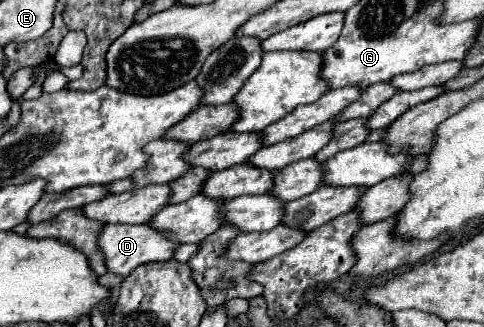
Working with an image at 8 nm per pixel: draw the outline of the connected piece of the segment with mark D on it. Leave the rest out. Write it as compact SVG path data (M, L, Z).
M104 225L98 235L98 247L104 255L104 263L110 273L126 277L132 269L152 263L152 261L168 261L178 247L178 243L168 241L160 231L152 229L150 225Z

